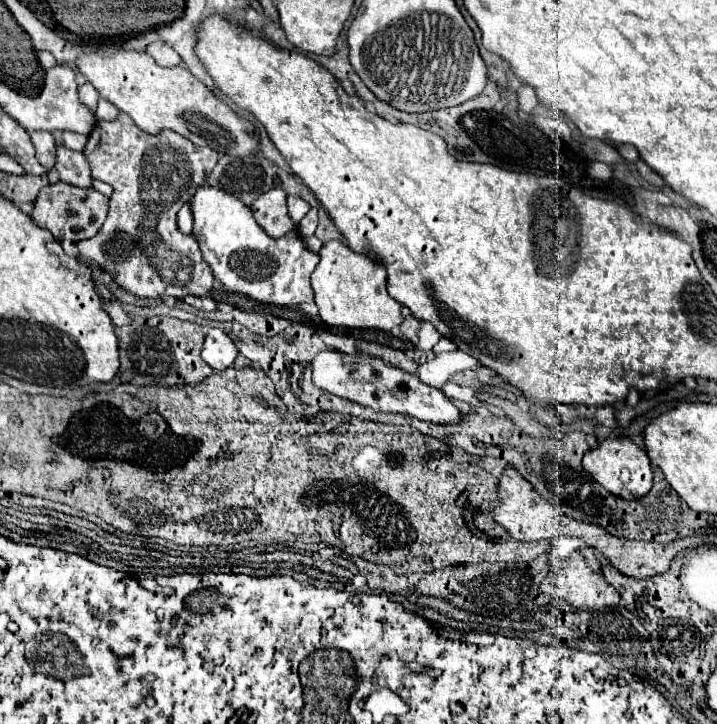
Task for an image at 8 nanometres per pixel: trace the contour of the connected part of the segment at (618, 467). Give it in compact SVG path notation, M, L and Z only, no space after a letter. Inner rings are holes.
M616 436L616 438L602 440L596 450L590 450L584 454L582 466L598 484L602 484L608 492L612 492L624 500L642 498L652 488L652 468L650 468L648 456L628 436Z

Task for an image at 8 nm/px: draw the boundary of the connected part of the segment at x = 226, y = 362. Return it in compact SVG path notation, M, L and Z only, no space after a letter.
M212 328L202 348L202 358L206 360L206 364L210 364L214 370L226 370L234 364L236 356L238 350L230 336L218 328Z

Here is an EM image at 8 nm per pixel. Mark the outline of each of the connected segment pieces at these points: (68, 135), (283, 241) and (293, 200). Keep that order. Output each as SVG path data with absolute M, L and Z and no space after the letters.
M64 132L62 134L62 146L70 148L70 150L78 150L78 152L84 150L86 140L88 140L88 136L80 136L76 132Z
M200 186L190 198L190 208L194 218L192 234L204 260L210 264L214 278L220 280L226 290L278 306L298 306L314 300L310 274L320 262L320 256L306 250L298 230L292 230L278 240L270 238L258 226L248 206L214 186Z
M288 196L288 210L292 220L298 224L310 210L310 204L306 200L302 200L300 196Z

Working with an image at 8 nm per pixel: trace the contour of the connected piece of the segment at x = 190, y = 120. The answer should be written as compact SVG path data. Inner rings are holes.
M90 48L88 52L84 52L78 58L78 68L80 68L80 74L90 84L94 84L94 88L100 92L102 98L110 100L118 110L130 114L132 120L148 134L160 134L162 130L172 130L172 132L188 138L196 146L208 146L212 150L218 150L218 152L224 152L230 156L238 156L238 158L246 158L246 156L258 152L258 128L250 120L236 114L228 104L218 100L212 94L212 90L208 90L204 86L204 82L194 78L194 74L190 74L190 70L186 70L184 66L174 66L174 68L158 66L152 60L152 56L148 56L146 52L134 52L134 50L98 52L98 50Z

